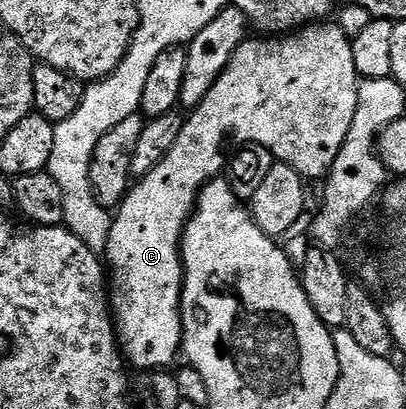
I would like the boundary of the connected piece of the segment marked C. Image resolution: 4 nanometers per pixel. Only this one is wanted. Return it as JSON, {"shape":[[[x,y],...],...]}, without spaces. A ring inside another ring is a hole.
{"shape":[[[314,23],[306,25],[304,29],[298,29],[288,35],[261,35],[253,39],[246,39],[243,44],[237,48],[231,55],[227,67],[219,75],[217,82],[207,91],[207,95],[192,110],[193,114],[188,114],[183,123],[183,131],[179,131],[179,140],[171,151],[151,171],[147,176],[140,178],[126,193],[124,201],[117,206],[115,216],[113,217],[113,226],[107,239],[107,247],[103,254],[107,262],[107,292],[111,306],[111,316],[113,327],[117,335],[119,348],[128,364],[137,369],[147,369],[146,371],[164,370],[172,366],[171,363],[176,359],[177,353],[183,349],[183,334],[181,331],[181,286],[183,284],[183,266],[181,263],[181,238],[185,235],[185,228],[189,225],[189,219],[193,216],[193,210],[197,207],[197,197],[201,193],[201,188],[209,184],[210,181],[218,180],[224,174],[227,168],[227,158],[234,152],[235,147],[243,145],[262,145],[271,151],[271,155],[280,164],[295,167],[299,175],[306,179],[312,177],[324,178],[335,163],[336,156],[339,155],[340,148],[343,147],[344,140],[347,139],[347,133],[351,131],[351,123],[355,116],[357,86],[359,78],[355,71],[355,55],[353,54],[353,43],[350,37],[341,30],[340,25],[336,23]]]}

